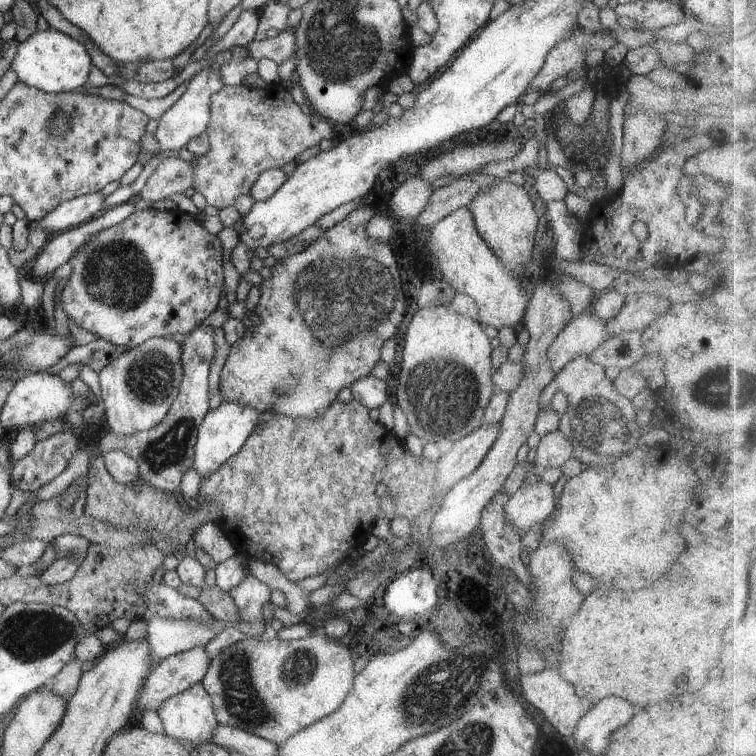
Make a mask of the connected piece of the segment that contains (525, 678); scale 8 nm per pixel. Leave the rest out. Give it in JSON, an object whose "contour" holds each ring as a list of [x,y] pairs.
{"contour":[[[546,666],[542,672],[536,675],[522,675],[520,688],[523,689],[522,694],[534,706],[538,708],[546,717],[546,720],[562,734],[562,736],[574,736],[578,721],[584,716],[593,703],[586,698],[579,697],[575,692],[575,688],[560,677],[558,669],[555,666]]]}

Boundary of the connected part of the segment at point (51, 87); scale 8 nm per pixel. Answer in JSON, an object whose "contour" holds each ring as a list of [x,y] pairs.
{"contour":[[[54,28],[48,31],[38,30],[28,40],[19,43],[11,64],[18,80],[45,93],[54,94],[86,87],[92,65],[91,56],[79,40]]]}

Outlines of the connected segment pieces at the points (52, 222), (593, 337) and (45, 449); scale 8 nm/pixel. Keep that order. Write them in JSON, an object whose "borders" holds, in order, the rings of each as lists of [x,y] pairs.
{"borders":[[[[98,192],[67,200],[46,213],[37,223],[30,224],[30,230],[34,227],[46,234],[58,234],[62,230],[74,228],[102,213],[105,208],[104,199]]],[[[590,310],[573,315],[568,326],[549,348],[548,359],[554,374],[573,358],[581,354],[589,355],[606,338],[610,338],[605,331],[605,322]]],[[[66,431],[38,441],[24,458],[11,462],[9,475],[15,488],[20,488],[22,492],[38,492],[40,487],[51,483],[69,465],[74,453],[78,450],[78,439],[79,437],[73,432]]]]}

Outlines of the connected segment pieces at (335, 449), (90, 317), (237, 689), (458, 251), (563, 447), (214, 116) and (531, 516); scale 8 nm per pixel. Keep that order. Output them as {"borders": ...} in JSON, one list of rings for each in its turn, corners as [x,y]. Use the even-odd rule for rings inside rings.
{"borders":[[[[338,399],[334,404],[328,407],[328,410],[322,415],[317,416],[315,419],[309,419],[304,417],[289,417],[286,415],[276,415],[262,424],[257,424],[254,432],[250,433],[248,440],[244,443],[244,446],[240,449],[238,454],[231,456],[217,471],[214,471],[211,475],[205,476],[205,479],[201,479],[198,498],[196,502],[198,506],[192,509],[188,504],[180,497],[177,497],[174,493],[155,489],[148,483],[140,483],[139,485],[123,485],[117,483],[114,477],[108,472],[102,457],[91,457],[91,465],[87,472],[88,484],[87,495],[85,498],[85,507],[83,514],[93,519],[111,524],[114,528],[121,531],[131,531],[132,529],[141,529],[142,531],[158,531],[160,535],[166,539],[173,539],[176,543],[179,543],[182,547],[186,547],[188,540],[192,538],[192,535],[197,530],[204,526],[206,523],[214,523],[218,525],[224,532],[224,534],[231,540],[231,543],[235,546],[236,550],[243,552],[248,559],[257,558],[264,562],[271,562],[284,573],[284,576],[296,583],[308,576],[318,576],[318,574],[324,574],[328,572],[332,566],[342,563],[347,559],[354,559],[360,555],[361,546],[368,540],[370,534],[372,534],[372,528],[374,528],[374,522],[376,516],[386,516],[388,520],[393,518],[408,518],[410,524],[414,524],[419,518],[422,512],[426,512],[432,502],[435,500],[435,496],[438,496],[438,492],[435,490],[435,479],[437,478],[437,462],[427,459],[426,457],[416,458],[408,449],[405,441],[395,436],[392,430],[388,430],[378,421],[372,420],[369,415],[369,408],[360,404],[356,399],[352,399],[349,402],[341,402]],[[384,483],[392,494],[390,496],[380,497],[376,496],[377,484]]],[[[152,208],[136,211],[127,216],[126,220],[92,235],[90,240],[87,240],[86,244],[83,244],[82,248],[79,248],[74,256],[71,256],[69,262],[73,269],[70,281],[63,288],[62,306],[67,316],[70,316],[78,327],[84,328],[120,348],[135,347],[152,337],[184,338],[196,327],[202,325],[210,314],[213,314],[221,306],[220,296],[222,296],[222,290],[226,290],[222,273],[222,256],[224,256],[224,251],[220,240],[216,235],[210,234],[203,228],[200,221],[196,220],[193,215],[179,209],[174,212],[164,212]]],[[[319,630],[313,631],[306,638],[290,641],[275,638],[263,642],[248,637],[215,656],[201,683],[210,695],[220,725],[243,728],[281,745],[292,734],[333,713],[344,702],[353,687],[355,661],[354,646],[341,646],[338,641],[328,638]]],[[[460,207],[440,219],[430,228],[428,250],[436,262],[439,278],[450,284],[456,293],[472,297],[479,310],[478,320],[499,331],[504,326],[519,330],[522,326],[531,294],[520,287],[521,279],[511,275],[486,244],[475,227],[473,214],[468,207]]],[[[560,429],[542,436],[536,447],[535,467],[547,470],[548,467],[560,468],[574,456],[572,443]]],[[[281,82],[268,84],[264,89],[244,84],[235,87],[224,85],[211,96],[209,123],[205,133],[209,138],[209,151],[205,155],[195,156],[191,162],[194,171],[193,188],[206,198],[208,205],[218,210],[233,205],[238,196],[248,194],[262,172],[281,168],[307,148],[324,146],[332,141],[330,124],[318,114],[304,114],[286,85]]],[[[541,481],[524,483],[505,504],[507,519],[524,532],[542,524],[555,510],[553,486]]]]}

